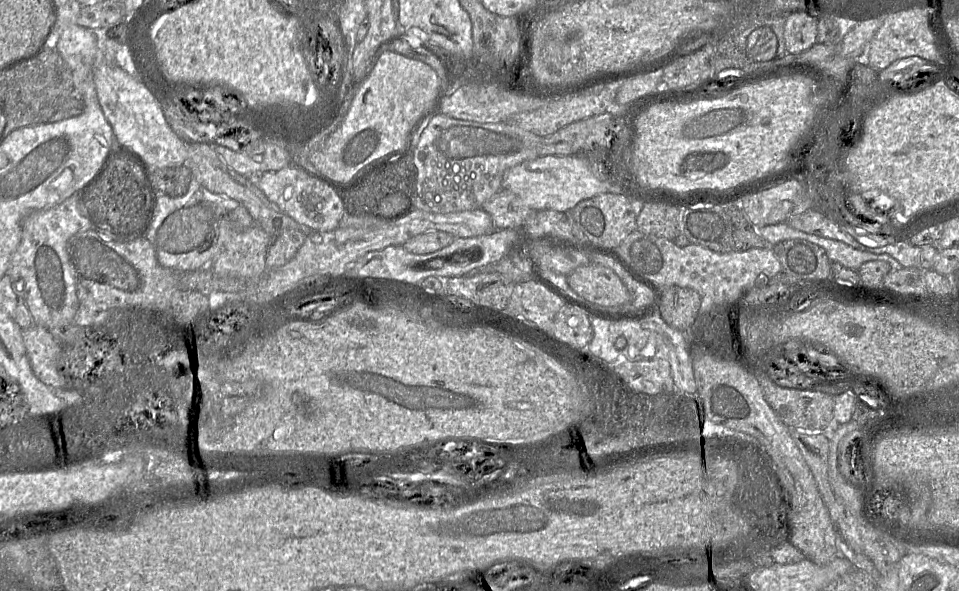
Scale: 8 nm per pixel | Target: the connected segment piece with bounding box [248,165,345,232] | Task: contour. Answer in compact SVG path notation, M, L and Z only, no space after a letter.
M294 165L248 179L251 179L281 212L310 230L317 232L332 231L338 227L339 221L345 213L341 194L327 184L323 178L311 175Z

